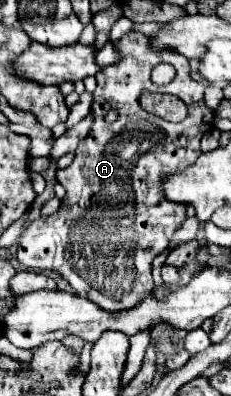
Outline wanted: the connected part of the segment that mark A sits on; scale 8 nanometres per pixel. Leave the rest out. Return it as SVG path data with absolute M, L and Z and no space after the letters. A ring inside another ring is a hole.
M130 30L128 34L124 34L116 42L116 48L122 54L120 62L106 66L104 72L96 76L98 86L94 90L94 104L92 104L92 114L94 114L92 132L80 142L80 148L76 148L74 162L68 168L58 170L56 174L58 182L66 188L66 198L62 200L62 208L56 214L30 222L18 240L18 254L16 254L20 264L24 264L26 268L34 268L34 270L48 268L48 270L60 272L70 282L70 286L74 288L78 296L114 314L138 306L146 296L152 294L152 288L154 288L152 260L168 248L170 238L186 220L186 206L164 200L162 178L172 172L192 166L202 154L200 138L204 134L204 126L206 126L206 132L212 130L214 126L214 112L206 108L204 104L204 84L192 80L190 64L186 56L178 54L176 50L156 52L148 36L136 30ZM162 62L168 62L176 68L176 78L166 86L158 86L150 80L152 68ZM144 90L170 92L178 96L186 106L190 106L188 116L182 122L172 124L168 120L162 120L154 114L140 110L138 98ZM110 110L118 112L118 120L114 122L104 120L104 116Z

